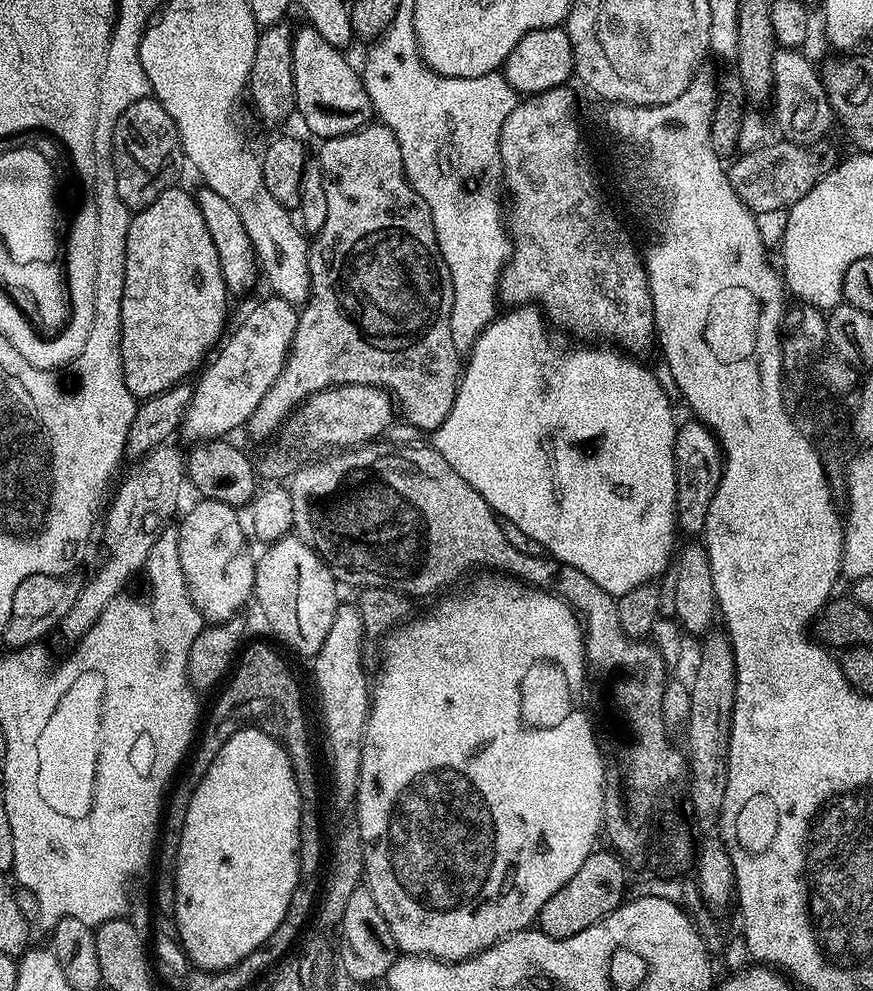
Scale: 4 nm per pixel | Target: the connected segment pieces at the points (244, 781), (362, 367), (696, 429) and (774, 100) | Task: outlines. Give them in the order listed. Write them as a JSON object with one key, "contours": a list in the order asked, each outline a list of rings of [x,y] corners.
{"contours":[[[[241,726],[227,737],[228,741],[221,743],[216,750],[214,762],[206,770],[206,774],[192,789],[189,809],[186,810],[186,822],[182,826],[182,838],[178,846],[176,859],[176,895],[171,901],[171,915],[174,917],[176,934],[179,937],[185,954],[197,968],[205,972],[222,972],[228,968],[235,968],[251,951],[256,951],[287,917],[287,907],[290,906],[291,896],[301,883],[300,881],[300,791],[296,775],[292,769],[290,758],[279,740],[265,732],[260,726]]],[[[369,122],[364,128],[324,140],[321,145],[318,159],[326,190],[326,222],[322,222],[322,230],[315,233],[310,240],[308,269],[312,281],[308,303],[299,309],[298,326],[294,330],[294,338],[286,362],[282,366],[282,374],[274,378],[274,386],[270,386],[262,402],[258,402],[258,408],[248,419],[246,432],[249,432],[254,439],[260,440],[259,442],[267,441],[276,435],[276,429],[307,396],[327,388],[337,388],[340,384],[365,384],[375,388],[385,388],[398,405],[399,415],[401,412],[414,427],[421,428],[428,434],[435,433],[454,406],[456,386],[462,375],[462,353],[455,348],[453,339],[450,338],[450,310],[454,306],[454,290],[450,282],[450,270],[438,250],[438,238],[434,234],[434,218],[430,218],[430,206],[426,206],[422,194],[418,194],[418,190],[414,190],[411,182],[404,177],[402,149],[398,147],[398,138],[394,130],[390,130],[386,125]]],[[[689,419],[689,424],[681,423],[676,430],[676,445],[674,454],[676,455],[676,523],[679,531],[703,533],[706,514],[710,502],[714,498],[714,490],[718,490],[720,476],[724,472],[724,456],[720,451],[720,441],[716,439],[712,429],[699,420]]],[[[777,47],[772,66],[772,95],[770,105],[776,115],[776,124],[781,128],[783,139],[793,144],[815,146],[834,128],[834,113],[824,89],[817,65],[812,65],[804,57],[803,51],[795,48]]]]}

